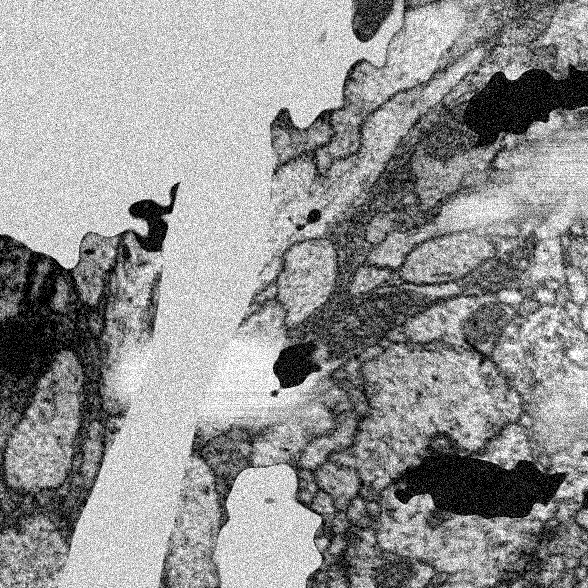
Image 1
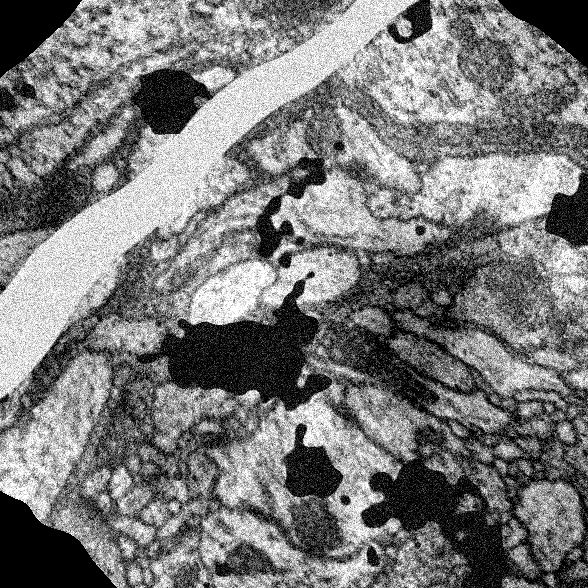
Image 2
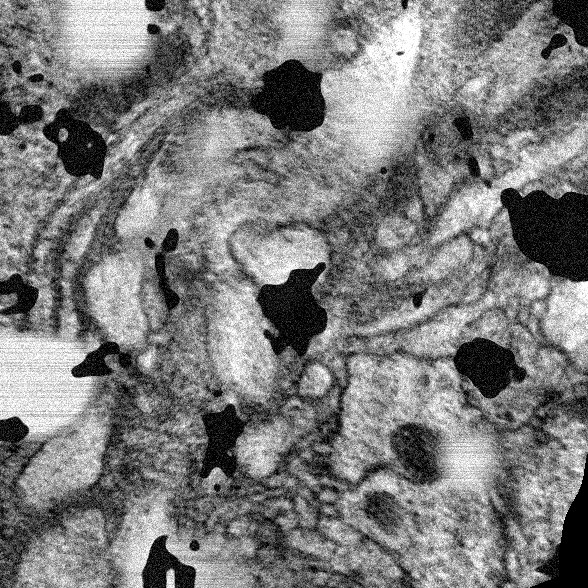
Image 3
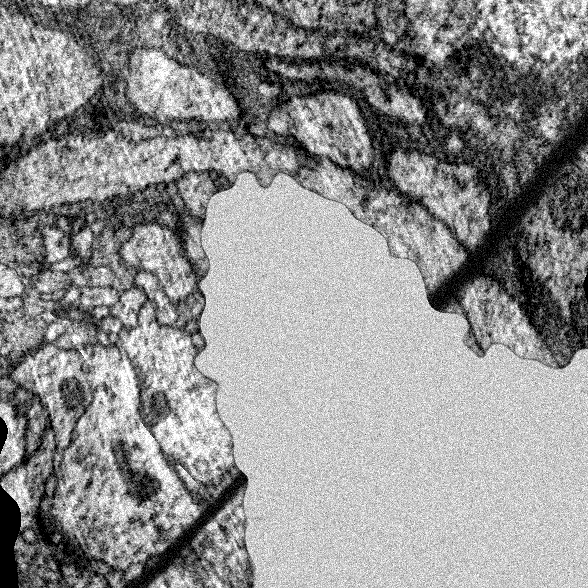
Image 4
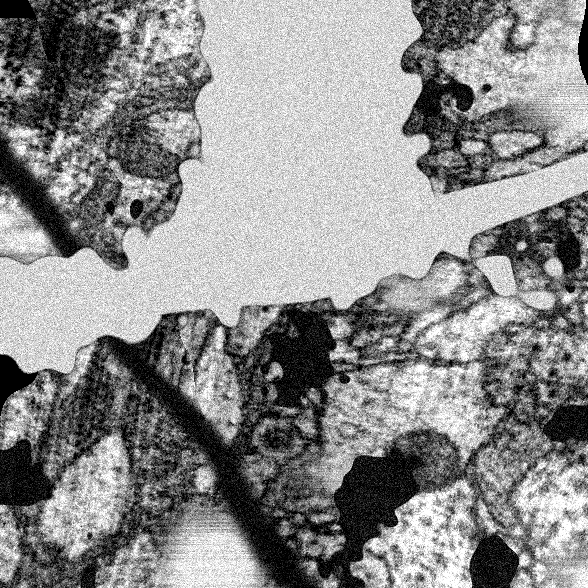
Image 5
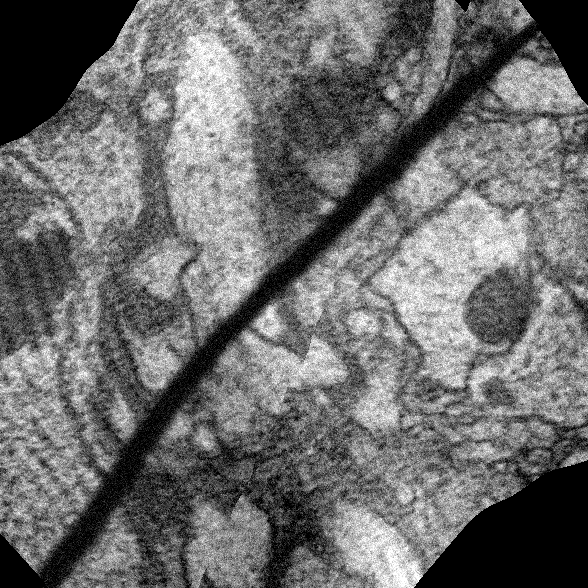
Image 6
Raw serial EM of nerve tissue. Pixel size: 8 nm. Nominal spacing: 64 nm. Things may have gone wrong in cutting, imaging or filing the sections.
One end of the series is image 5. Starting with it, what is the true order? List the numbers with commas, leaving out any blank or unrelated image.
5, 6, 3, 2, 1, 4

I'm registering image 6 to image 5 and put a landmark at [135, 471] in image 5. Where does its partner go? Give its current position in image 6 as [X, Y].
[253, 501]

